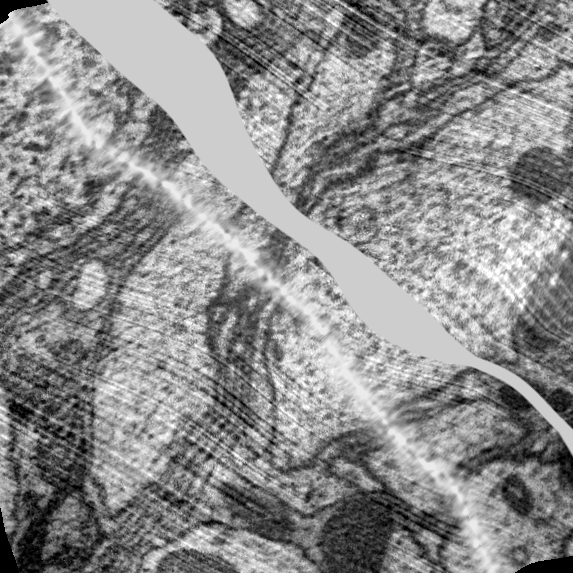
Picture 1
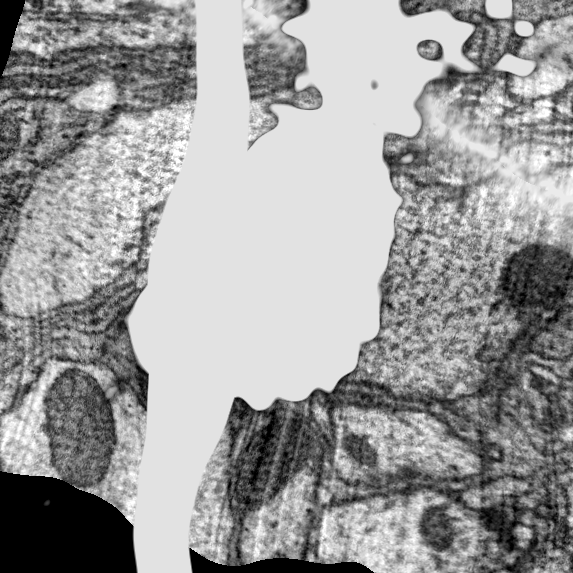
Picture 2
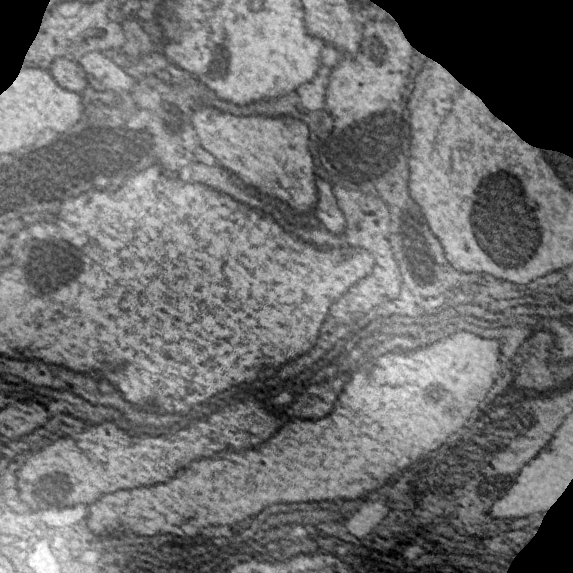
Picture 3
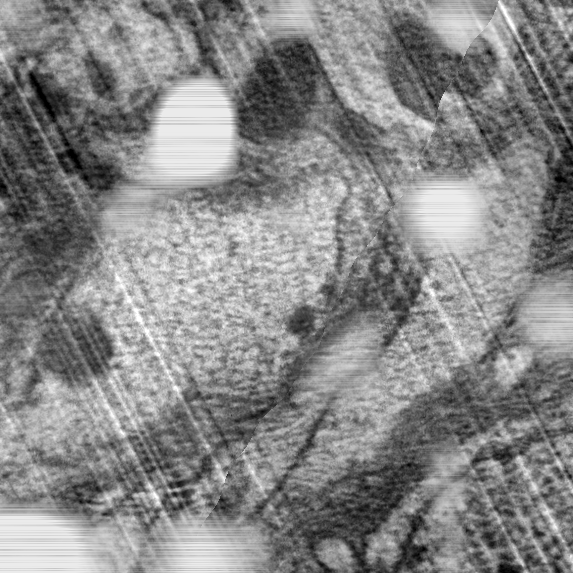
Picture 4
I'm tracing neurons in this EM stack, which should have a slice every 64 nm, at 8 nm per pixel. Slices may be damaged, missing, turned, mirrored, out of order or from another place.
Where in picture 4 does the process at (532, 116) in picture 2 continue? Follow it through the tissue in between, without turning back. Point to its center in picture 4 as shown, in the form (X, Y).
(104, 502)

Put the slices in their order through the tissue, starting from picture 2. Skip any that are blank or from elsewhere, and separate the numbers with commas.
2, 4, 1, 3

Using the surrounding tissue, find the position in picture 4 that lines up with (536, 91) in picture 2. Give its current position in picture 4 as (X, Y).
(115, 515)

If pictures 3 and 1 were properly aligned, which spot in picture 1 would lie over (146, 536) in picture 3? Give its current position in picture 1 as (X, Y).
(270, 50)

